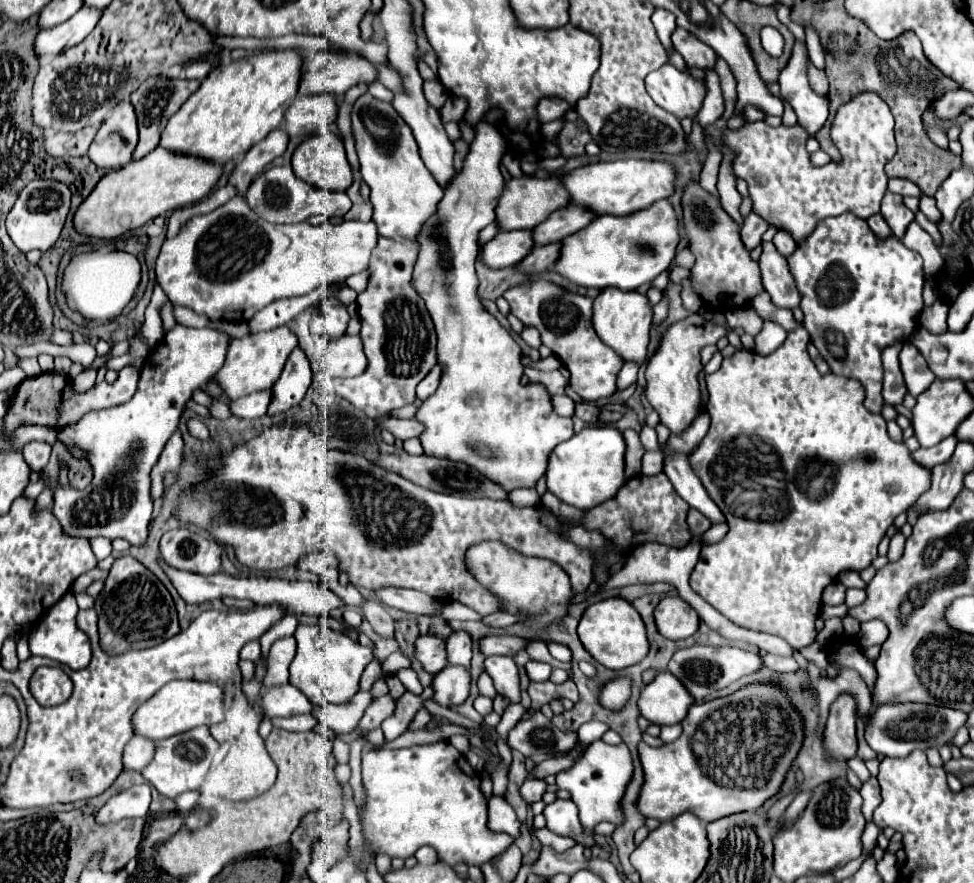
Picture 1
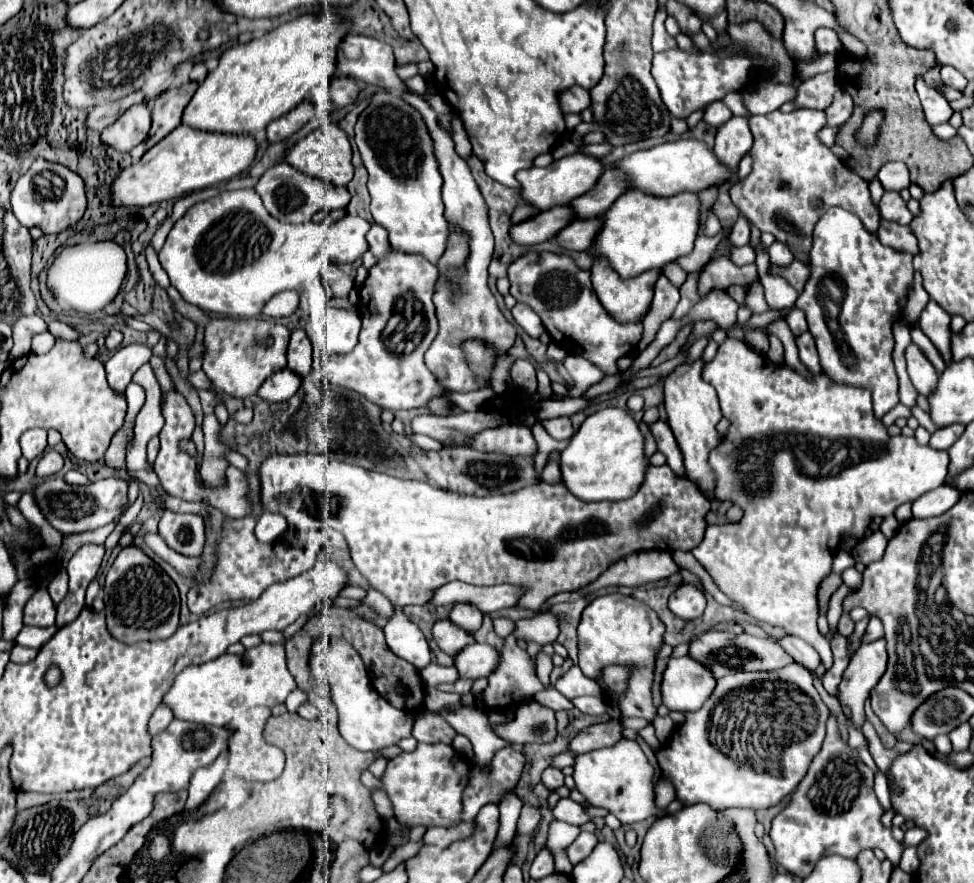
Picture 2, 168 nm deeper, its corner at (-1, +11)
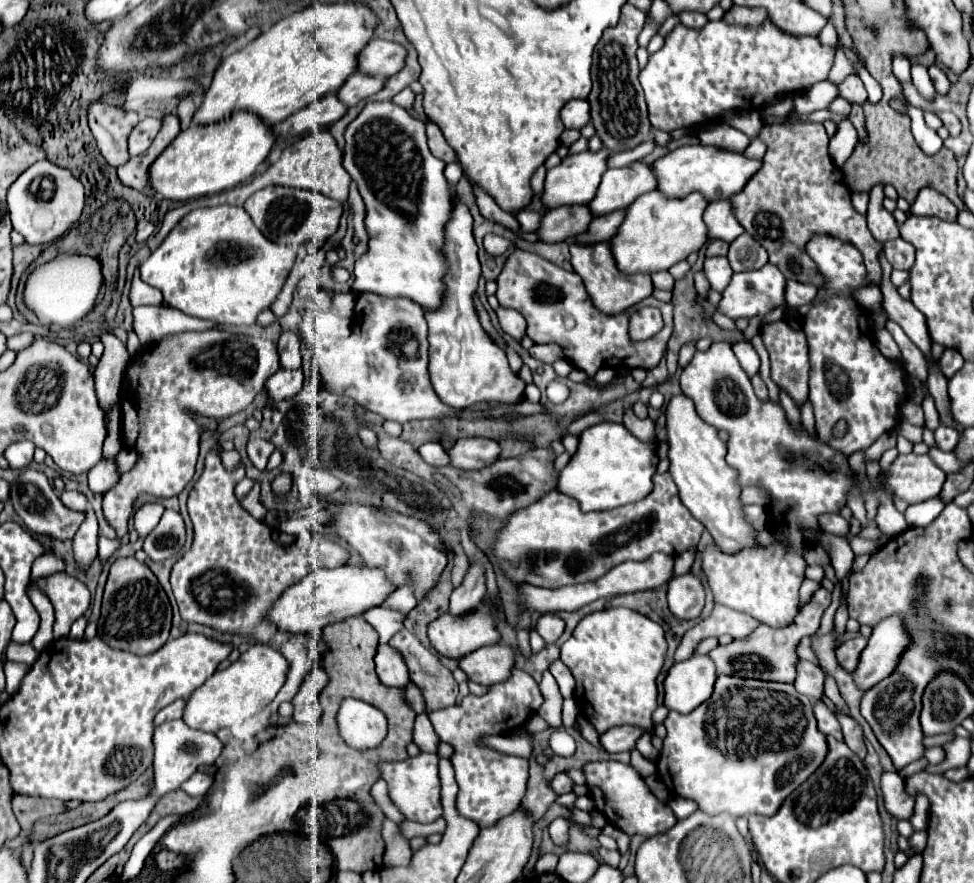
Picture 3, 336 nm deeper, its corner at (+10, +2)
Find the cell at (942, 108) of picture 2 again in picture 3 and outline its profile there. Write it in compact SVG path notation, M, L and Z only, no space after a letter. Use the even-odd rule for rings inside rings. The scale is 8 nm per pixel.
M892 55L894 57L894 75L900 79L900 81L908 81L910 79L910 59L904 57L904 55Z

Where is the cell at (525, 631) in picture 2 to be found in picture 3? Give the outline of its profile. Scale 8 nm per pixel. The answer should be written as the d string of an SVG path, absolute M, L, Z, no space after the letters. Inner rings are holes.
M542 615L536 625L538 633L546 639L546 643L558 641L558 637L564 633L564 627L566 627L566 623L556 615Z

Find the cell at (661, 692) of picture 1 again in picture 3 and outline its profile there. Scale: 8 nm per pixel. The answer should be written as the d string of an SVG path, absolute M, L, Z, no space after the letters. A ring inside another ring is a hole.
M692 655L688 661L674 663L672 669L668 671L668 677L664 679L664 705L668 709L674 709L678 713L690 713L694 711L700 703L704 703L714 689L716 683L716 665L708 655Z

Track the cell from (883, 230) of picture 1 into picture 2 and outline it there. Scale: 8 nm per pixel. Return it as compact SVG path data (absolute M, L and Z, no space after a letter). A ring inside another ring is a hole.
M881 218L877 236L879 236L881 244L887 244L895 250L903 250L903 252L911 252L911 254L919 252L917 238L915 238L915 234L911 232L909 226L901 226L901 224L895 224L895 222Z

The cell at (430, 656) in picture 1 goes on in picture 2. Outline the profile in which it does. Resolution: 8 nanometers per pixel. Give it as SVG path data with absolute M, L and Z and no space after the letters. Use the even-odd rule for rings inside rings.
M439 620L435 626L433 626L433 640L435 644L449 656L455 656L457 652L461 652L467 644L475 642L471 634L463 632L461 628L455 628L451 626L449 620Z

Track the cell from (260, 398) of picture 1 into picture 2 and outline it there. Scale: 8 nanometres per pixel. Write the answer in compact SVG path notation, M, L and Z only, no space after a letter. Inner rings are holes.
M283 368L283 372L273 372L257 390L257 398L265 402L285 402L289 400L301 384L301 378L291 370Z

